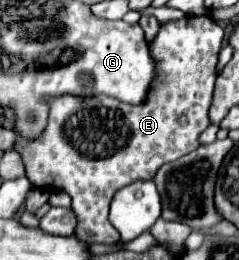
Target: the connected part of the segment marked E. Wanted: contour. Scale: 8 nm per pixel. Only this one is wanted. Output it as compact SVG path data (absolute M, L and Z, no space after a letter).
M183 16L179 20L163 22L157 36L149 44L149 54L155 60L155 80L151 82L145 102L133 106L107 96L81 100L79 96L63 94L51 100L49 124L37 140L23 140L17 136L17 152L23 156L29 182L35 188L65 190L71 196L71 208L77 218L75 236L81 242L115 244L119 240L119 232L107 218L111 196L125 184L135 180L151 180L151 176L155 176L165 162L177 160L199 146L199 136L209 126L207 110L211 104L223 38L223 28L211 16Z

